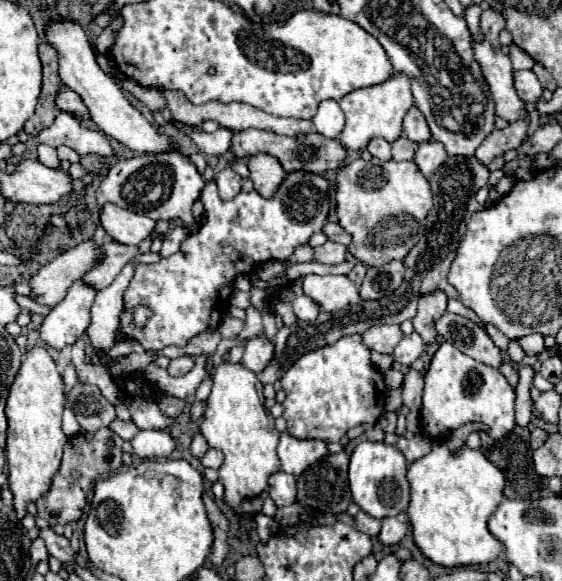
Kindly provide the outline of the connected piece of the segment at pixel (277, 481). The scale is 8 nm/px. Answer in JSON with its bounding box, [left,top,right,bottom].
[269,473,295,507]

